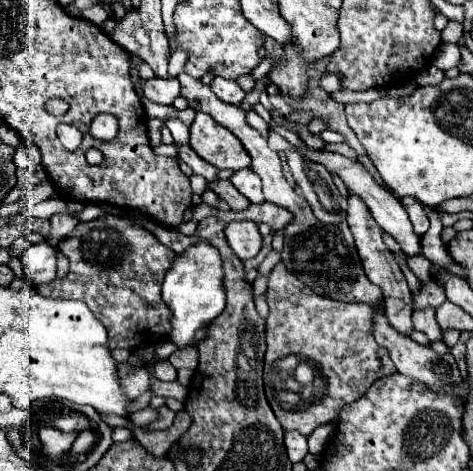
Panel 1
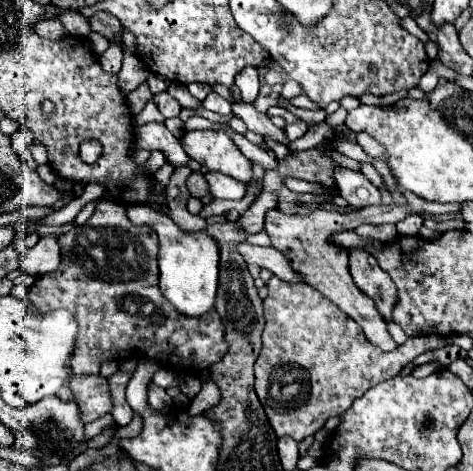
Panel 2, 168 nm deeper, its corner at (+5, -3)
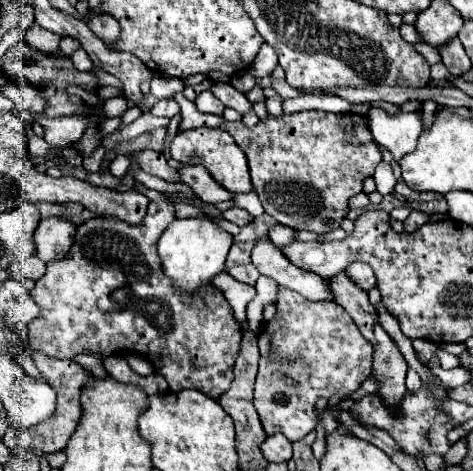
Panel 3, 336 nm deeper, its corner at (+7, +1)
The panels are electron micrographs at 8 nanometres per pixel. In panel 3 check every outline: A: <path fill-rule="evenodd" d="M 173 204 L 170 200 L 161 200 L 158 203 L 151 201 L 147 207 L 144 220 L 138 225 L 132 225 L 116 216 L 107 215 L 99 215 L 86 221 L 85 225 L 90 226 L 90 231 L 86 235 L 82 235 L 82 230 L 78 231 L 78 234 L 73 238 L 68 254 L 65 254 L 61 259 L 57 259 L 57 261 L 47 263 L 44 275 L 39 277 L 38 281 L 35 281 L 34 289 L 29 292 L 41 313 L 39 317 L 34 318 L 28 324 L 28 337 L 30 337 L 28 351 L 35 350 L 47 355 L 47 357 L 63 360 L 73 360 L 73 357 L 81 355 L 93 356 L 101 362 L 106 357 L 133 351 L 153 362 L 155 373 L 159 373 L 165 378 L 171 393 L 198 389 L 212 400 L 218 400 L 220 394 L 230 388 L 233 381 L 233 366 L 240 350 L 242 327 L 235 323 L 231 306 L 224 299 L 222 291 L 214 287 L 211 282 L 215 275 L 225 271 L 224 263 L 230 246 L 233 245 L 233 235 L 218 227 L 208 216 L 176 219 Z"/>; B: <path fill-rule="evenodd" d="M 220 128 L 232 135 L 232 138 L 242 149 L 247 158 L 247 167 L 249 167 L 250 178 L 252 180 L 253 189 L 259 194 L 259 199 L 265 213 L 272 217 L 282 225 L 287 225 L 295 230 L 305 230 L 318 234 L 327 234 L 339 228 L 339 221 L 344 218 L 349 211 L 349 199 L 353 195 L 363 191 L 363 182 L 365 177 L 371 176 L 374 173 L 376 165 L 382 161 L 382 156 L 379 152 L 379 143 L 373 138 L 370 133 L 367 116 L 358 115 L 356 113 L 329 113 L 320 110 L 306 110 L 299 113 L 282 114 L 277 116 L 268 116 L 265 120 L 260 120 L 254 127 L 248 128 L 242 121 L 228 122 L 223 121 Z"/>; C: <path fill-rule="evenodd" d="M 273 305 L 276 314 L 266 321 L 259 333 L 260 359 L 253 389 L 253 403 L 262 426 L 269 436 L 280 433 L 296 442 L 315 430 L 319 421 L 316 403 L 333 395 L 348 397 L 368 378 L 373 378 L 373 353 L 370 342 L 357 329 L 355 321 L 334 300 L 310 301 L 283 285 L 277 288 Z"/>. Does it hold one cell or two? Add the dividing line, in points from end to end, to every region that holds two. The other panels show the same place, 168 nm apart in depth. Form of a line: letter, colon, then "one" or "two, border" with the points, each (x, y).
A: two, border (174, 217), (156, 241), (156, 256), (163, 274), (180, 295), (194, 295), (210, 284)
B: one
C: one

